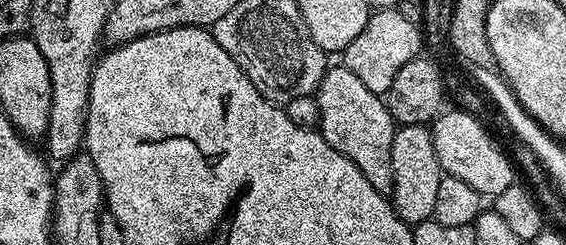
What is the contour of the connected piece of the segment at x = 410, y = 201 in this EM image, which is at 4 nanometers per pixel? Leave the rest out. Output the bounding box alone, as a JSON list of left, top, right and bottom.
[391,124,442,226]

